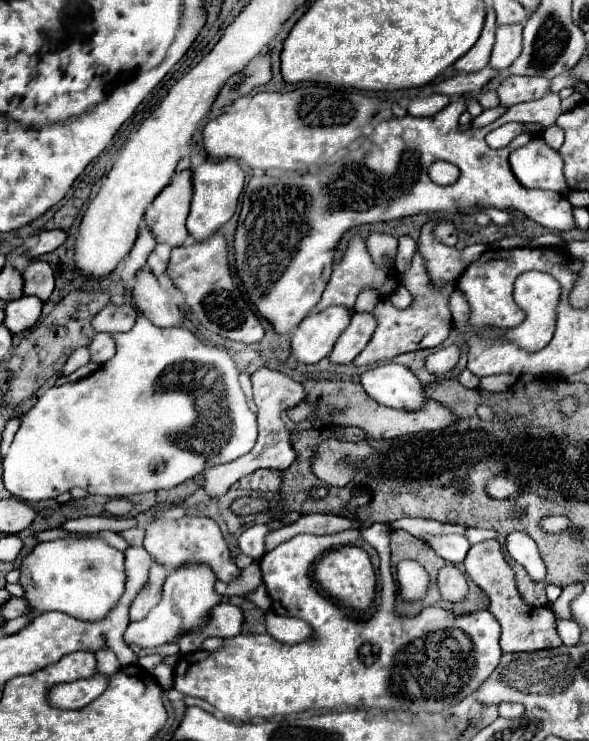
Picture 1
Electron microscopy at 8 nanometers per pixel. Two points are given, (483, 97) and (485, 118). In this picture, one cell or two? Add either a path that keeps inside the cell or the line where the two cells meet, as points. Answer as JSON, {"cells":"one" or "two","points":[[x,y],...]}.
{"cells":"two","points":[[484,110],[493,109],[500,105]]}

